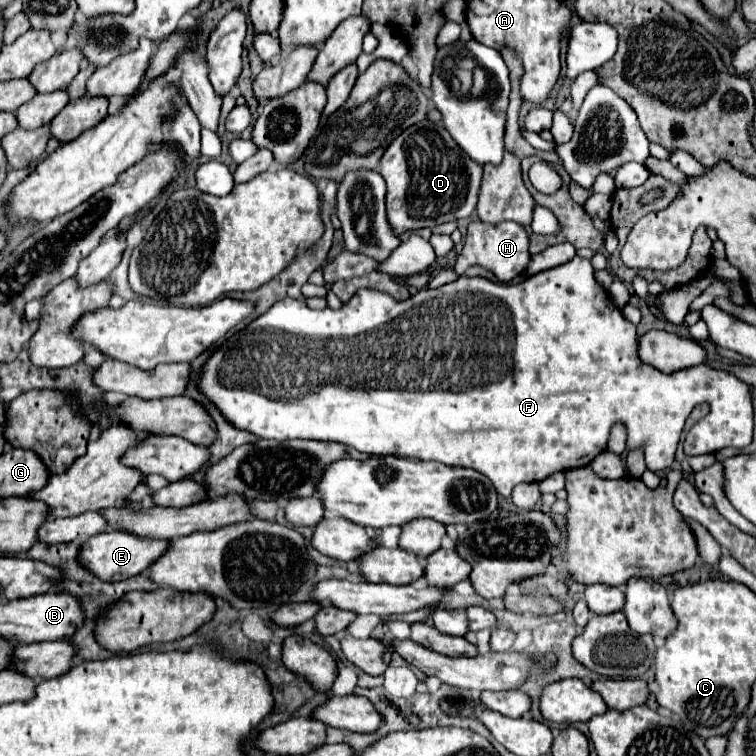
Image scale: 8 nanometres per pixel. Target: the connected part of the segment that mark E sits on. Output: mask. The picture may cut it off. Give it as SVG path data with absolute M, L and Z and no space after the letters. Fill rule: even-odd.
M106 531L92 539L88 539L80 549L80 561L84 567L88 567L94 575L98 575L102 581L124 581L130 579L150 567L156 557L164 555L168 551L168 545L172 541L168 539L148 539L148 537L136 537L134 533L122 533L122 531Z

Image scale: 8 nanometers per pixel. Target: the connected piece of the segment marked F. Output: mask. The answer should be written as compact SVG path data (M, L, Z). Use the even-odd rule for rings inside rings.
M576 257L560 267L536 273L528 279L524 279L518 285L502 285L494 283L484 277L460 277L454 283L442 285L438 289L424 287L416 295L408 297L406 301L396 301L388 293L380 293L376 289L360 289L360 293L352 295L348 303L344 303L340 309L310 309L306 301L296 301L296 299L284 299L272 305L270 311L254 319L244 331L238 331L232 335L224 345L210 357L210 361L204 367L204 375L200 377L200 389L204 395L222 411L222 415L238 429L250 431L262 439L320 439L320 441L340 441L344 445L352 445L354 449L360 449L362 453L368 455L400 455L400 457L416 457L420 461L440 461L446 465L458 465L458 467L472 467L480 473L484 473L494 485L496 491L502 497L510 497L510 491L514 485L522 481L544 481L546 477L558 473L558 471L568 471L576 467L586 467L602 449L606 449L606 441L610 435L610 429L616 423L622 423L628 433L626 447L628 451L642 449L646 467L650 471L664 471L670 467L670 457L674 457L674 451L678 447L679 439L686 422L686 417L690 411L696 407L696 403L708 403L710 413L706 419L702 419L694 431L690 431L688 439L688 455L706 455L706 453L716 453L724 447L748 447L752 443L752 429L754 429L754 405L752 405L752 395L750 387L740 381L738 377L730 375L728 371L714 369L706 363L688 367L682 371L674 373L662 373L650 365L644 365L636 357L638 347L638 337L636 325L632 325L622 311L612 303L610 295L596 283L594 279L594 269L588 259ZM510 313L514 317L514 329L516 329L516 345L514 345L514 355L512 361L512 381L510 375L506 375L506 329L510 325ZM284 357L284 387L274 379L272 375L272 365Z

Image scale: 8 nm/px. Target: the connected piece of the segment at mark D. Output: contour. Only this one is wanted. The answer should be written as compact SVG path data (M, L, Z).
M424 121L420 125L412 125L404 129L396 137L396 141L392 141L392 145L384 151L380 159L380 175L386 179L388 185L386 213L388 213L388 223L392 225L396 237L400 237L404 231L436 227L446 221L470 217L476 211L480 181L482 181L482 165L470 161L470 157L460 149L460 145L456 145L452 135L440 125L432 125Z

